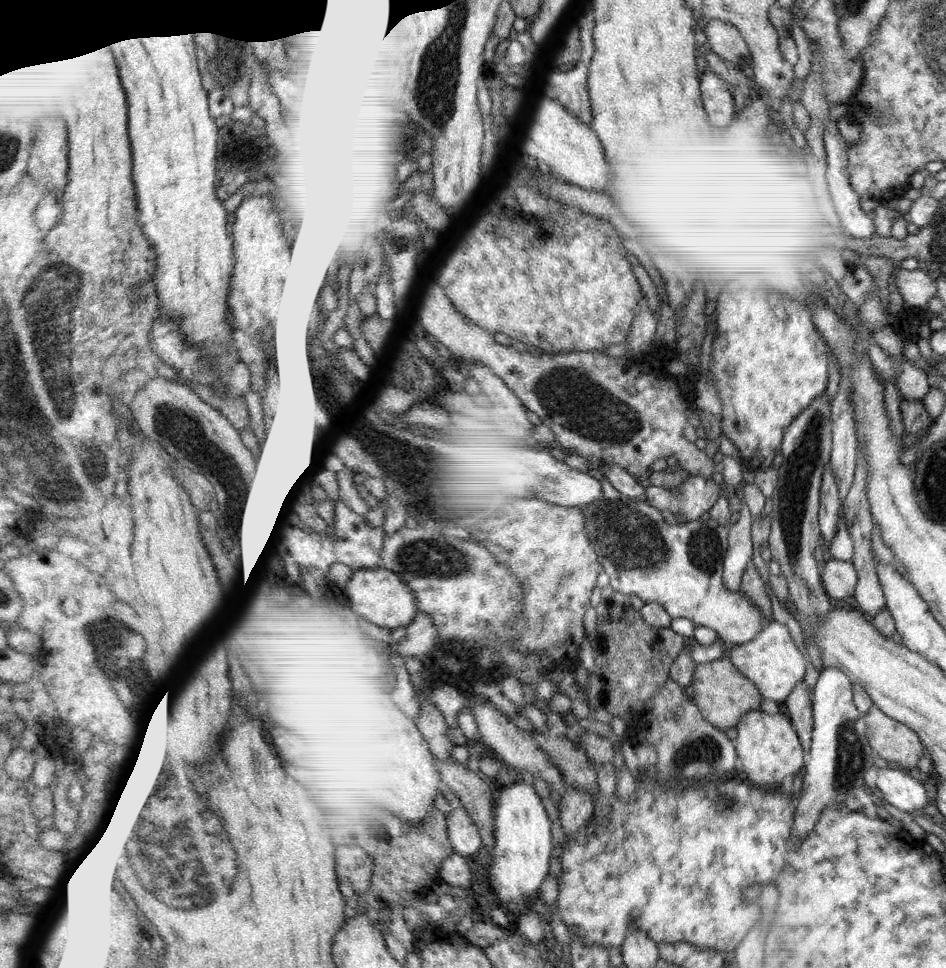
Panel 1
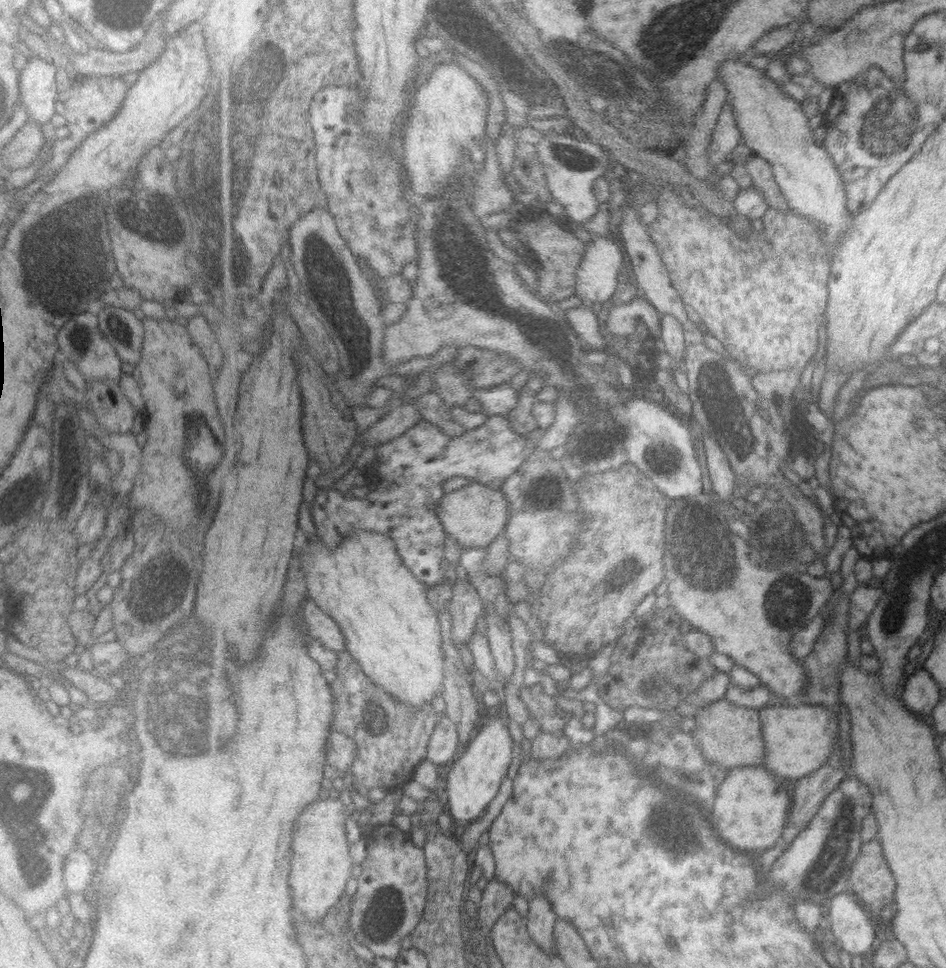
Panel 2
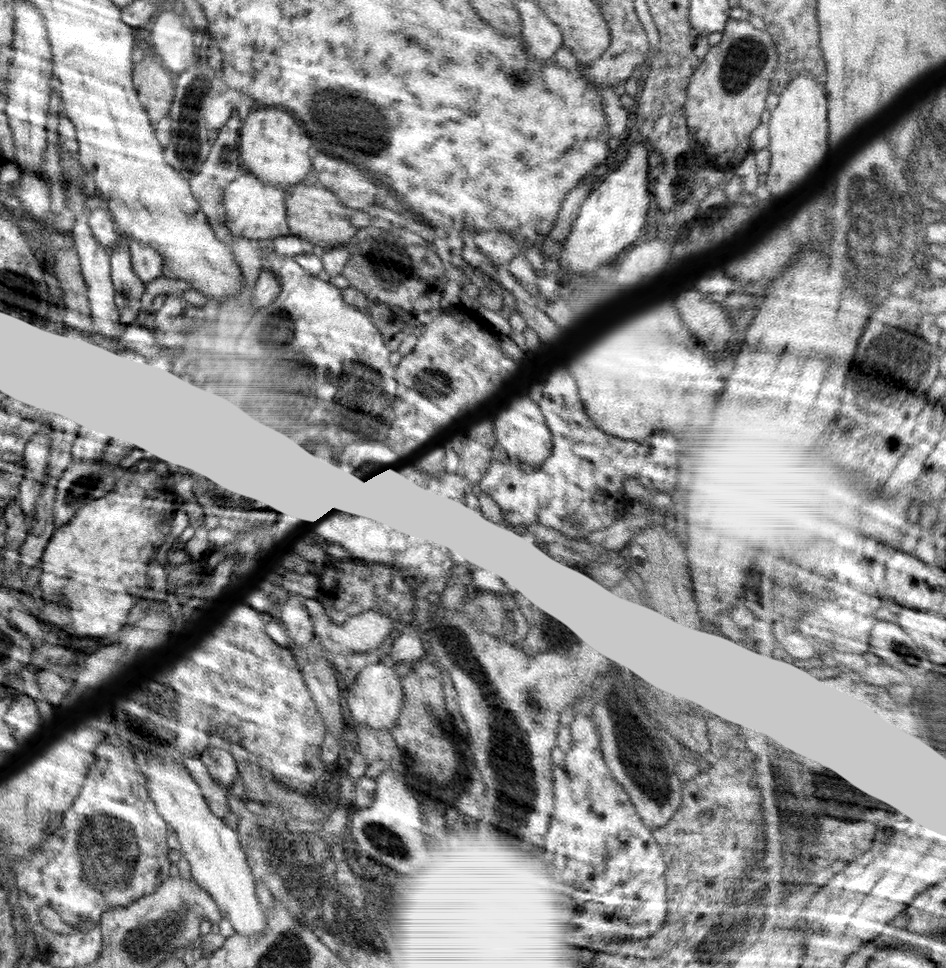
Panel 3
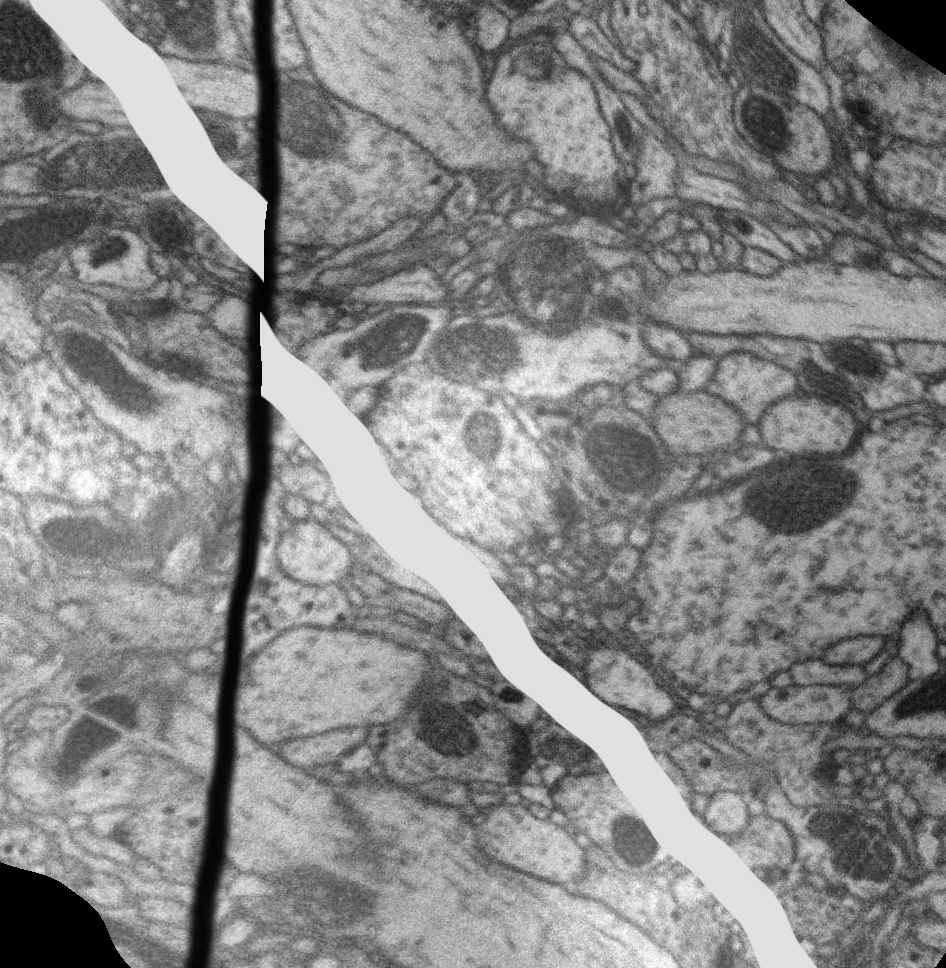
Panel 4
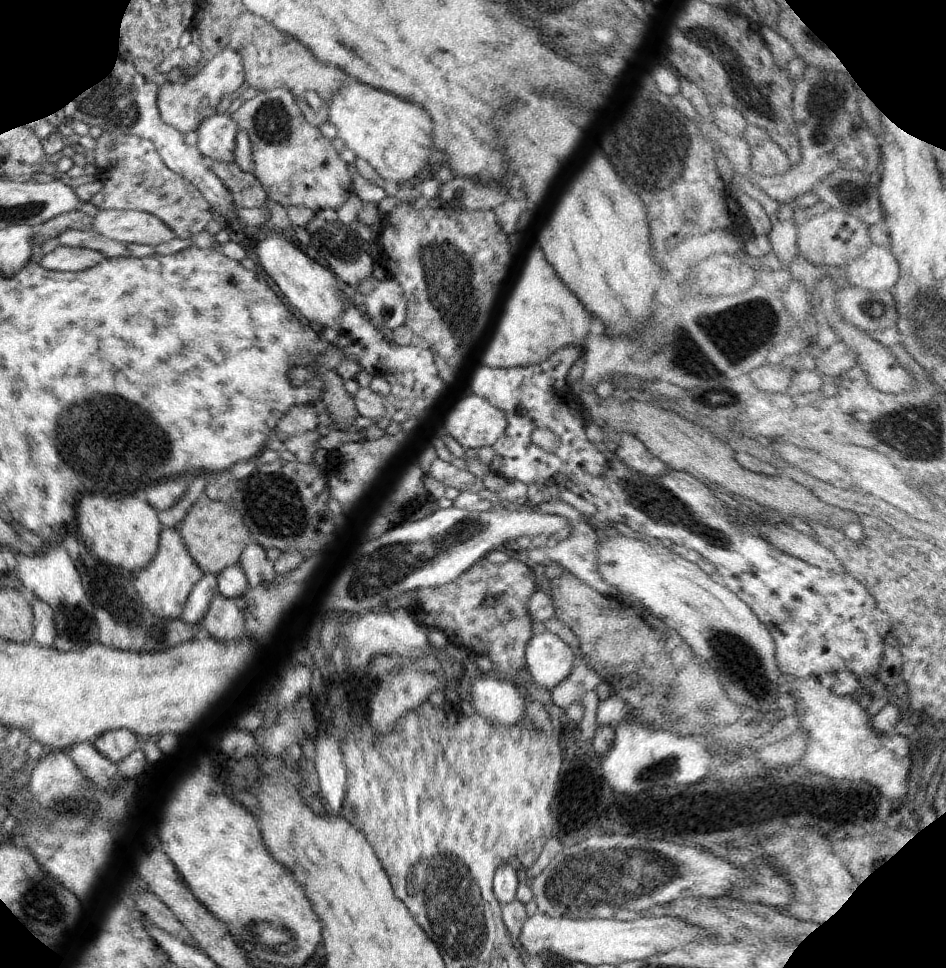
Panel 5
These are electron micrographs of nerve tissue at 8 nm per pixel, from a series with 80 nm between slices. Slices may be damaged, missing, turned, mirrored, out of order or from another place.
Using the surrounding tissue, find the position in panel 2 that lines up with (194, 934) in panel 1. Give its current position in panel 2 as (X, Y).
(168, 776)

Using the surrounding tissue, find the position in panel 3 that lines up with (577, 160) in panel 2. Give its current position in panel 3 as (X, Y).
(386, 834)

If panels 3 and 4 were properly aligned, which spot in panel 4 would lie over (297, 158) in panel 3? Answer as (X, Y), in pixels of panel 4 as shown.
(788, 442)

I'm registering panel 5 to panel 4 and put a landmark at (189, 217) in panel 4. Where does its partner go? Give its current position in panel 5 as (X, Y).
(554, 809)

